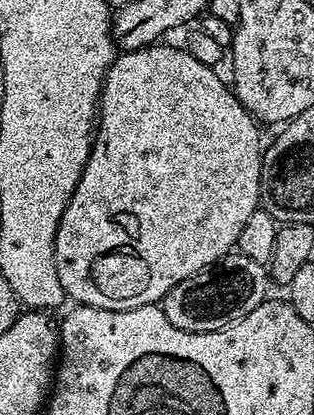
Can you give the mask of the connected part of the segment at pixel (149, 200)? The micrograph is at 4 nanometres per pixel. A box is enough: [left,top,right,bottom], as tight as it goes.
[53,43,263,311]

